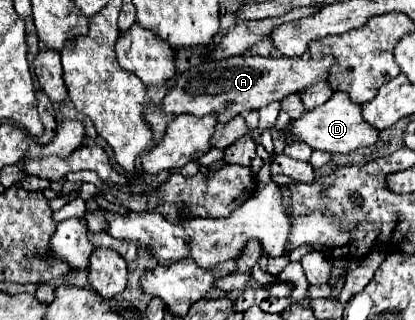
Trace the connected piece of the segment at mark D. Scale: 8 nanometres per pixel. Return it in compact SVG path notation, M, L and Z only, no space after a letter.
M341 91L333 93L333 97L327 103L323 103L311 111L305 111L305 115L301 119L295 119L291 123L291 127L287 131L283 131L285 143L303 141L311 149L319 149L319 151L327 151L327 153L335 153L335 151L349 153L349 151L355 151L359 147L369 147L377 141L377 137L379 137L379 131L363 121L361 105L353 103Z

